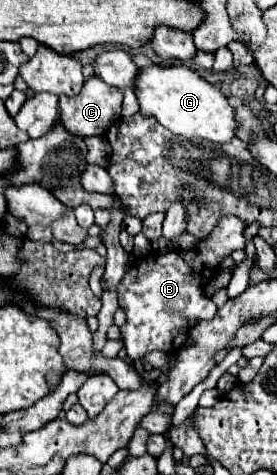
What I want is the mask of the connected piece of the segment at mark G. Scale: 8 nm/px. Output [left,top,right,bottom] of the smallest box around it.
[134,64,236,142]

